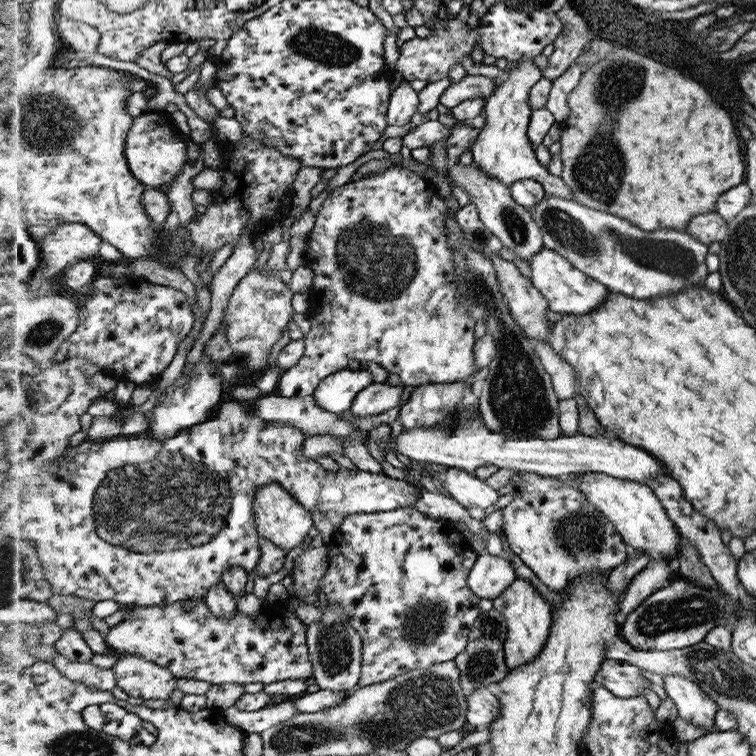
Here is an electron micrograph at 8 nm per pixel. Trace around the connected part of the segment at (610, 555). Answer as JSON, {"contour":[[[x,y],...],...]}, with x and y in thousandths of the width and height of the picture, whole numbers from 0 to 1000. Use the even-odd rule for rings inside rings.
{"contour":[[[705,626],[690,627],[689,631],[683,627],[675,634],[675,640],[677,652],[685,651],[685,655],[664,673],[665,705],[675,718],[677,730],[685,733],[688,741],[734,784],[743,786],[743,780],[774,757],[803,757],[820,749],[829,739],[835,726],[824,717],[812,693],[802,688],[761,643],[741,632],[717,631]]]}

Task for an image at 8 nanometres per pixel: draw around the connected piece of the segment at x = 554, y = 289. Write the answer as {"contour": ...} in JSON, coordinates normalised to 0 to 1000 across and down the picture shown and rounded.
{"contour":[[[718,325],[717,331],[701,343],[700,349],[704,358],[702,374],[725,398],[725,410],[730,413],[775,417],[792,407],[792,403],[799,402],[806,393],[807,384],[799,378],[799,374],[772,362],[772,358],[762,354],[754,344],[745,341],[733,331]]]}

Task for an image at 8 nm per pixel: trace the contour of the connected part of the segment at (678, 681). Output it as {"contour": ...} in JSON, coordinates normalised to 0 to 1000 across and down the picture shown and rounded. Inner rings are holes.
{"contour":[[[878,893],[877,899],[882,921],[896,934],[896,940],[905,952],[933,960],[937,970],[947,967],[946,944],[951,942],[951,933],[940,919],[905,893]]]}

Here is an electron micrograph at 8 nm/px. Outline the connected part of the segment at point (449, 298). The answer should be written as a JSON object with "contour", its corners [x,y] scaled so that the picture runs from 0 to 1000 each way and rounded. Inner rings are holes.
{"contour":[[[517,220],[507,226],[485,230],[476,238],[463,239],[439,251],[426,267],[417,295],[407,312],[407,329],[405,336],[405,352],[415,358],[414,377],[410,381],[410,406],[415,409],[409,414],[411,431],[403,438],[403,462],[399,474],[392,484],[373,491],[366,503],[364,520],[384,525],[406,525],[414,522],[426,504],[450,488],[460,488],[463,476],[474,476],[481,484],[488,479],[503,481],[508,489],[521,492],[529,497],[530,508],[537,512],[552,512],[569,507],[601,507],[612,505],[627,497],[631,492],[628,474],[628,430],[627,421],[619,415],[618,407],[604,398],[606,374],[601,358],[601,337],[598,331],[598,315],[593,315],[594,275],[587,267],[590,257],[582,254],[582,245],[574,243],[566,235],[557,234],[540,224],[540,220]]]}

